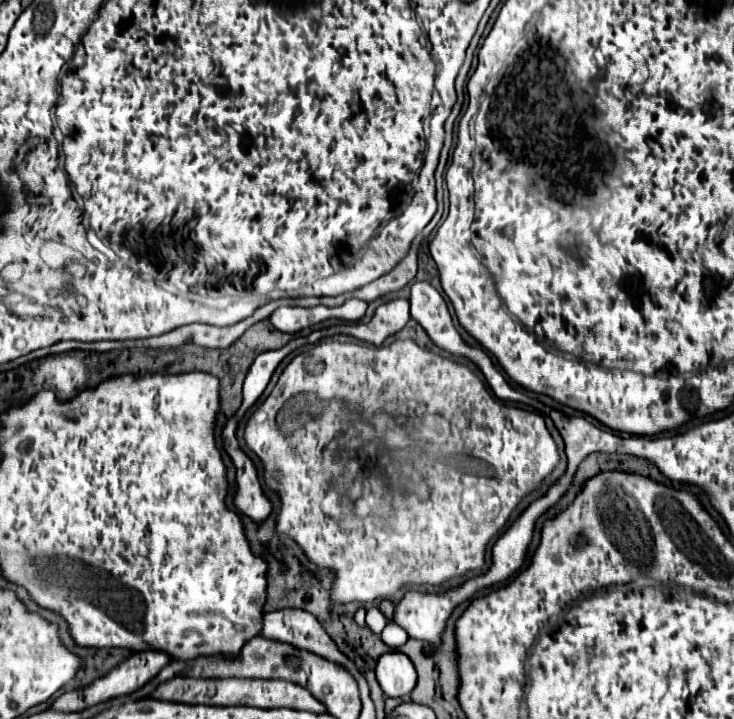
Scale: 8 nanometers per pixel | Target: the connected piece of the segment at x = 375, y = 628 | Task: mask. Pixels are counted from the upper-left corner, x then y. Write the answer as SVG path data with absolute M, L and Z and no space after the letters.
M374 607L366 613L365 621L370 630L379 636L386 626L387 619L377 607Z

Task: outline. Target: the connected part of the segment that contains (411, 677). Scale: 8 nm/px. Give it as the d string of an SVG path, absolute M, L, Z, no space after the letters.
M385 653L377 661L377 681L387 697L405 697L413 691L417 671L405 653Z

